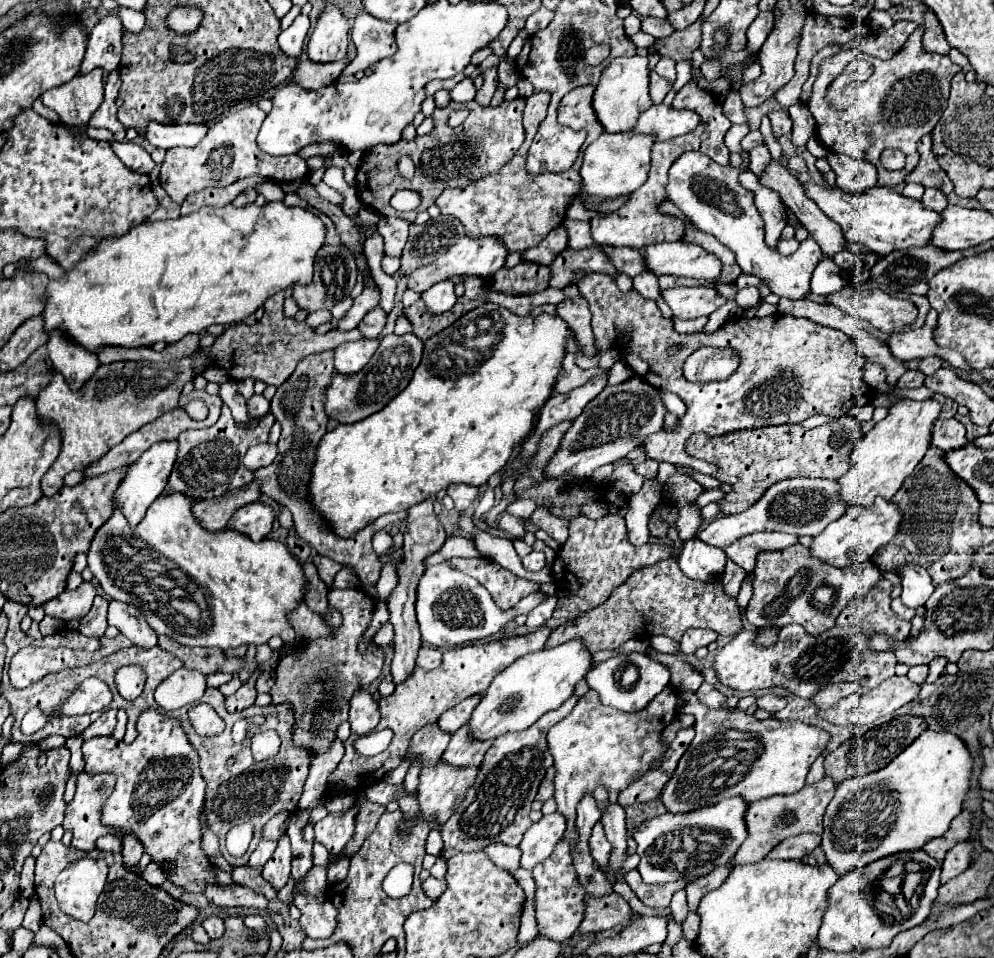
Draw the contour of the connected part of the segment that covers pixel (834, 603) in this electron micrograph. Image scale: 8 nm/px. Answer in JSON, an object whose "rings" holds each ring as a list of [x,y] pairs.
{"rings":[[[794,544],[778,552],[762,552],[756,562],[754,594],[746,608],[746,618],[756,628],[802,624],[806,634],[818,636],[836,624],[838,612],[856,594],[864,594],[882,580],[882,572],[870,562],[852,564],[848,568],[830,568],[822,560],[808,560],[808,548]]]}

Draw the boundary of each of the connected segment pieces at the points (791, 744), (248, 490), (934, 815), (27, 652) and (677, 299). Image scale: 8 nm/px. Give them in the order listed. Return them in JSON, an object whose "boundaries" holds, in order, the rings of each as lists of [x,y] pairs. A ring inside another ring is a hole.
{"boundaries":[[[[680,692],[678,708],[696,718],[696,736],[660,792],[660,800],[670,814],[692,812],[732,796],[740,796],[752,804],[776,794],[794,794],[804,786],[810,764],[822,754],[830,740],[828,732],[800,720],[758,720],[744,712],[708,708],[694,692]],[[748,766],[750,778],[744,774]],[[752,770],[754,774],[756,770],[762,772],[762,776],[752,776]]],[[[250,482],[238,490],[226,492],[216,500],[200,500],[198,504],[192,504],[192,516],[208,532],[218,532],[224,528],[224,524],[228,524],[236,508],[256,502],[258,498],[260,498],[260,488],[256,482]]],[[[926,730],[880,772],[872,772],[860,778],[848,778],[838,786],[824,814],[824,834],[820,848],[826,856],[826,862],[838,876],[844,876],[846,872],[864,868],[884,856],[920,850],[928,840],[940,838],[950,828],[950,822],[962,812],[962,800],[968,794],[970,772],[972,758],[966,752],[962,740],[956,740],[956,736],[952,736],[950,732]]],[[[124,634],[118,636],[118,640],[108,640],[105,636],[99,638],[101,648],[98,652],[86,652],[86,650],[72,650],[72,648],[38,648],[38,646],[26,646],[20,652],[14,654],[12,662],[10,662],[10,682],[14,688],[28,688],[30,684],[42,680],[46,674],[50,672],[62,672],[62,670],[70,670],[70,668],[78,668],[78,666],[86,666],[92,662],[98,662],[122,648],[130,648],[134,646]]],[[[698,286],[698,288],[670,288],[664,290],[662,298],[670,306],[674,318],[692,320],[698,316],[710,316],[714,310],[724,306],[728,299],[720,296],[710,286]]]]}

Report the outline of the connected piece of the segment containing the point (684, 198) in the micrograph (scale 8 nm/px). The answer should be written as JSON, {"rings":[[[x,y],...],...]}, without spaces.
{"rings":[[[742,151],[742,165],[739,168],[720,166],[700,152],[682,154],[670,168],[670,184],[666,188],[668,198],[694,222],[702,232],[716,236],[722,244],[734,250],[738,266],[744,274],[752,274],[764,280],[772,294],[788,300],[802,300],[810,292],[810,278],[818,262],[824,258],[812,238],[806,238],[799,248],[790,254],[776,254],[764,242],[764,222],[754,206],[754,194],[738,184],[738,174],[745,171],[750,163],[749,152]]]}

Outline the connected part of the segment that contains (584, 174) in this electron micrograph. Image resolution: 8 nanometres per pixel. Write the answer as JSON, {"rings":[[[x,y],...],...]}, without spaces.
{"rings":[[[628,132],[604,134],[596,138],[584,150],[584,164],[580,168],[580,178],[582,178],[580,200],[586,200],[590,196],[610,200],[610,198],[628,196],[634,190],[638,190],[644,184],[650,170],[652,144],[654,140],[650,136],[628,136]]]}

